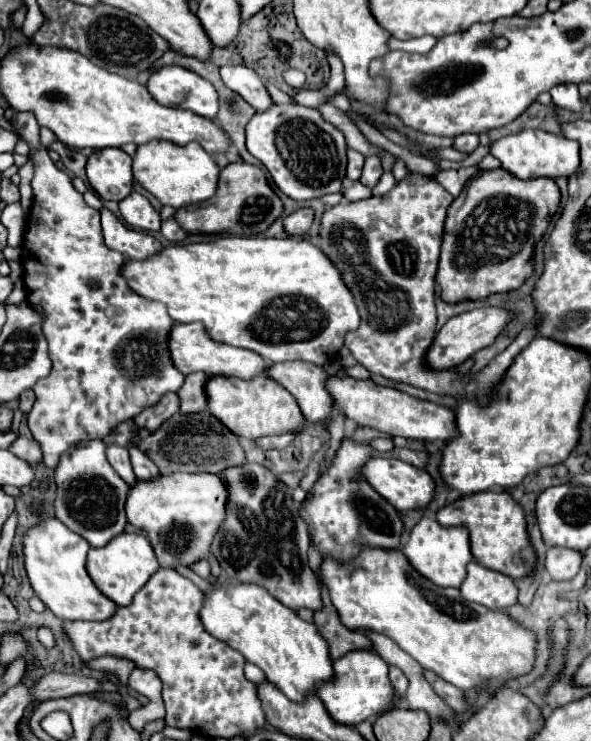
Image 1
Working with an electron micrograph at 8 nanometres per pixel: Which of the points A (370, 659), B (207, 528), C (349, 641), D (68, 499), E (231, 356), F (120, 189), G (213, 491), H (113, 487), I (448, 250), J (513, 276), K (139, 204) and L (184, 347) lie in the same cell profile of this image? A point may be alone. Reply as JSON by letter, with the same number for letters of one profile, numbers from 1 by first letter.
{"A":1,"B":2,"C":3,"D":4,"E":5,"F":6,"G":2,"H":4,"I":7,"J":7,"K":8,"L":5}

